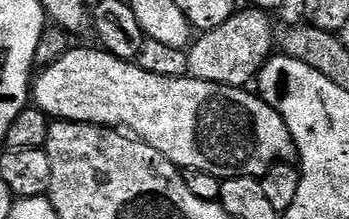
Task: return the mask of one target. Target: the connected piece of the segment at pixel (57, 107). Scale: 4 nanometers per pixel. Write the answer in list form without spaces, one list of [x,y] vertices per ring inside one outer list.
[[[93,46],[93,48],[73,47],[62,58],[58,58],[58,62],[47,65],[41,72],[44,73],[42,73],[41,76],[39,73],[39,75],[35,77],[34,83],[30,89],[30,96],[34,101],[35,107],[41,108],[49,118],[69,120],[70,122],[78,122],[79,124],[102,124],[105,128],[127,130],[131,135],[135,136],[136,139],[145,140],[150,146],[154,146],[154,150],[158,150],[158,154],[165,156],[171,164],[176,165],[176,167],[181,170],[185,168],[206,170],[206,174],[214,174],[221,178],[238,175],[259,178],[266,175],[268,169],[274,164],[283,164],[297,159],[298,153],[296,144],[292,141],[292,135],[284,119],[259,95],[253,94],[253,96],[251,96],[248,90],[244,88],[231,88],[230,86],[222,86],[214,82],[202,82],[201,80],[195,80],[193,76],[189,75],[166,78],[158,74],[150,74],[146,70],[142,70],[139,63],[119,60],[117,56],[112,56],[96,46]]]

